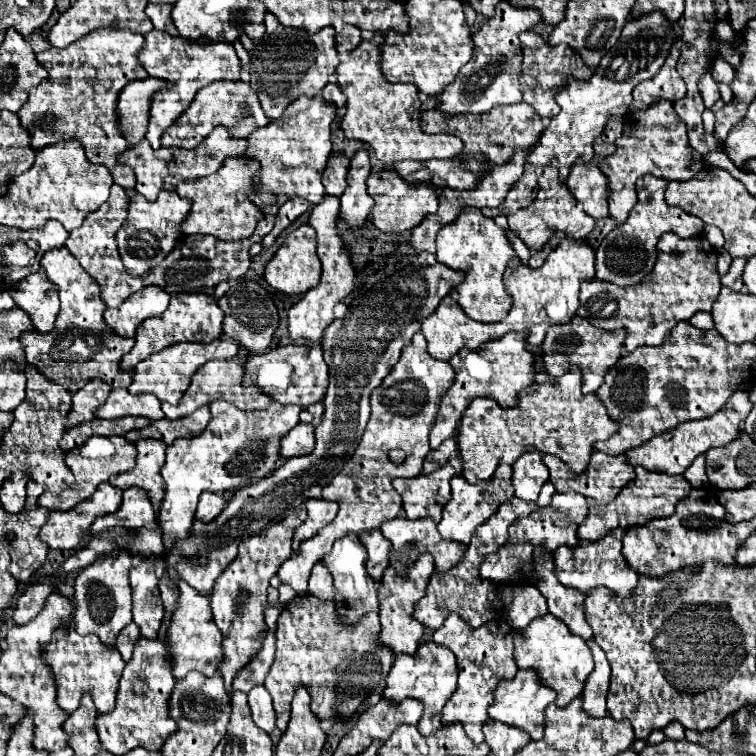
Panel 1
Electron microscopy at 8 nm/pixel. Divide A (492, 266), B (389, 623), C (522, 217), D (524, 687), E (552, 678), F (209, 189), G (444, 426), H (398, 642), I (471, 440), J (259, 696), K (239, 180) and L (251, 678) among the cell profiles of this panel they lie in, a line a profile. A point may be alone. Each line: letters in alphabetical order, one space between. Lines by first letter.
A
B H
C
D
E
F K
G
I
J
L

